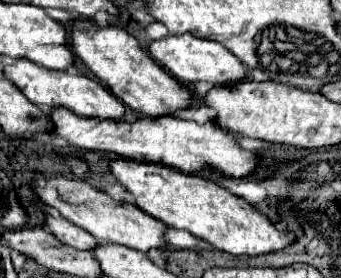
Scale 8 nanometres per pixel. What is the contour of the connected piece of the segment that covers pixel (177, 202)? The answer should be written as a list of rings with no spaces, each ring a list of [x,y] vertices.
[[[113,159],[107,165],[111,175],[127,189],[127,193],[135,195],[135,203],[141,207],[141,211],[161,219],[169,227],[185,229],[221,251],[233,255],[259,255],[279,251],[293,243],[293,235],[277,231],[275,225],[245,199],[229,193],[201,175],[185,175],[173,167],[137,163],[129,159]]]

